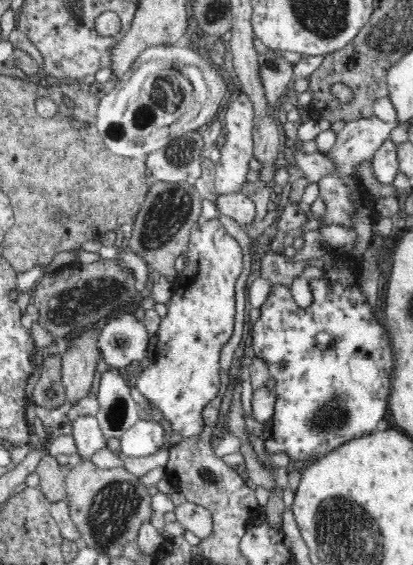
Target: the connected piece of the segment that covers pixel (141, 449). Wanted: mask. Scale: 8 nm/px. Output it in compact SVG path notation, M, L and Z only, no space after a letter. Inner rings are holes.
M142 415L134 422L127 432L120 438L120 451L124 456L148 456L160 449L166 438L166 428L162 422Z

